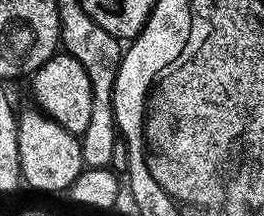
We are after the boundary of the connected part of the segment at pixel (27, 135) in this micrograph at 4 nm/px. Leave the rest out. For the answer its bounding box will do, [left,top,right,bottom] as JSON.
[16,107,86,193]

